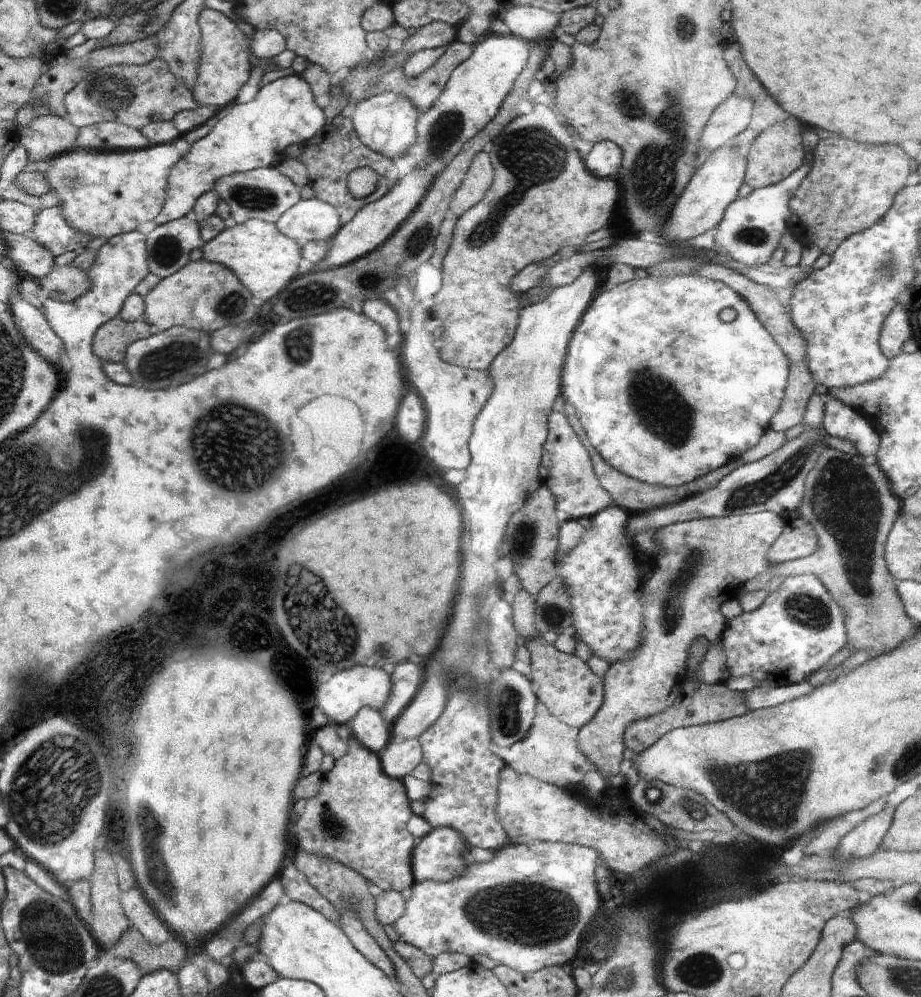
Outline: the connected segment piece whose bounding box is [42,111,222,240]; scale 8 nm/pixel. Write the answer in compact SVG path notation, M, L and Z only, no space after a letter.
M219 111L206 123L200 127L196 127L191 134L180 135L174 142L168 144L149 145L142 150L84 150L84 148L74 148L68 150L60 156L48 160L49 167L42 176L46 176L46 182L50 186L50 190L46 192L56 195L61 201L58 206L62 208L62 216L66 218L66 222L78 230L84 232L92 238L109 238L116 235L138 230L140 225L149 223L160 214L164 206L164 198L166 194L166 184L168 184L168 170L176 165L180 158L184 158L184 154L190 152L194 141L204 138L210 132L211 128L221 118L222 113Z

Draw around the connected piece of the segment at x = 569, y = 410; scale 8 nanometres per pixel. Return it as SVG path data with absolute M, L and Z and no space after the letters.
M566 402L566 406L564 406L564 412L566 412L566 416L568 416L568 420L570 420L570 424L572 424L572 428L574 428L574 432L578 434L578 438L584 442L584 448L588 450L588 454L590 457L590 462L592 463L592 470L594 470L594 474L596 474L596 478L598 478L598 482L600 486L610 494L610 498L614 500L614 502L618 502L622 508L626 508L626 510L632 510L632 512L644 512L644 510L650 510L650 508L656 508L656 506L664 506L664 504L672 504L672 502L676 502L676 500L682 500L682 498L686 498L688 494L696 494L696 492L702 492L702 490L706 490L706 488L710 488L710 486L716 486L716 482L726 474L726 472L730 472L730 470L734 470L736 466L732 466L732 464L728 464L728 466L722 466L722 468L718 468L718 470L714 470L714 472L710 472L710 474L706 474L706 476L702 476L702 478L698 478L698 480L694 480L694 482L690 482L690 484L684 484L684 486L678 486L678 488L666 488L666 486L650 486L650 484L644 484L644 482L638 482L638 480L634 480L634 478L628 478L628 476L624 476L624 474L620 474L618 470L614 470L602 456L600 456L599 452L588 442L588 438L586 438L586 434L584 434L584 428L582 428L582 424L580 424L580 420L578 420L578 416L576 416L576 410L572 408L572 404L568 404Z

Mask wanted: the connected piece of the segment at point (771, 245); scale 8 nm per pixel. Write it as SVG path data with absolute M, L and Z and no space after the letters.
M806 152L802 166L792 172L788 178L775 185L752 189L749 195L739 199L736 198L728 206L714 235L714 242L718 251L732 256L734 260L742 262L748 268L772 262L774 250L779 247L778 242L780 242L784 230L788 229L786 224L788 218L790 218L788 202L794 196L794 192L798 190L800 182L804 180L804 177L812 168L812 158L810 156L813 156L813 154Z

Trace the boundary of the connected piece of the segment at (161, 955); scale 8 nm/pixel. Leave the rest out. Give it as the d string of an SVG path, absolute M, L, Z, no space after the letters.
M130 926L114 944L109 952L122 960L134 962L142 972L150 974L154 970L168 970L177 972L186 964L186 948L180 940L168 938L162 944L150 944L146 938Z

